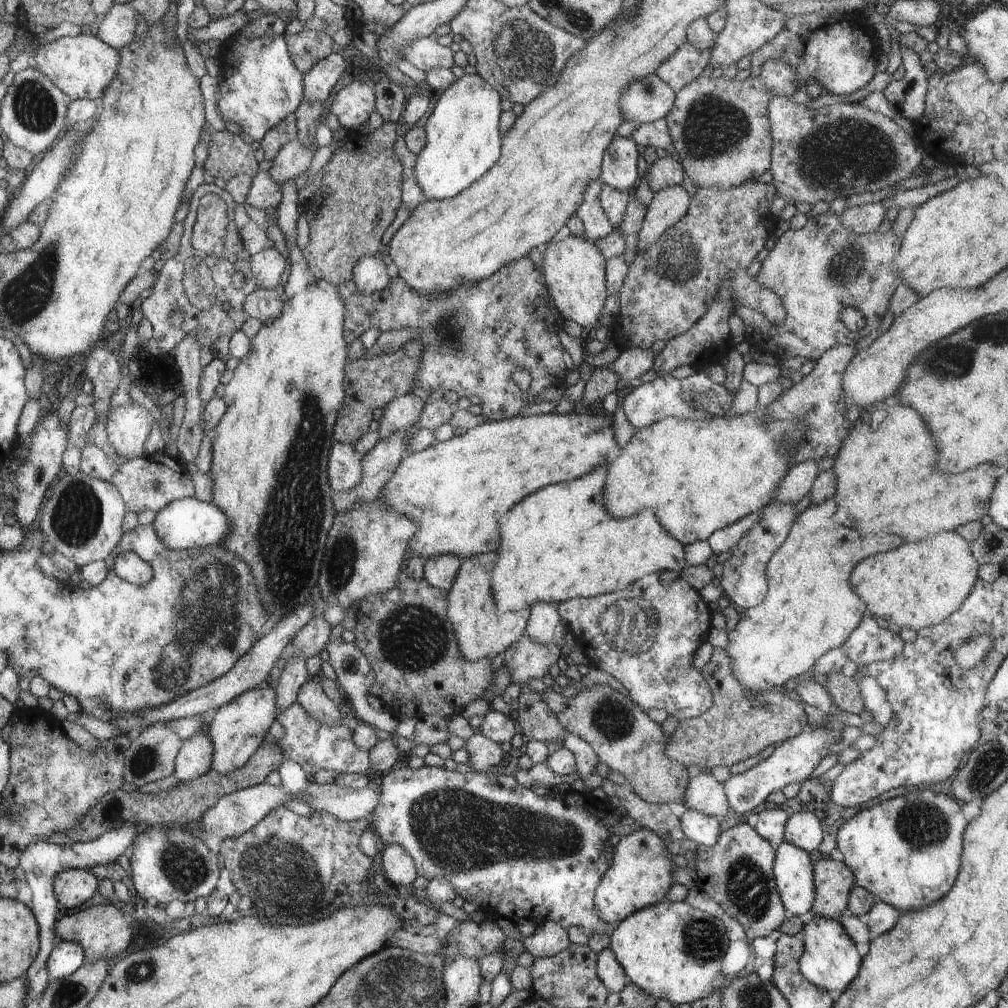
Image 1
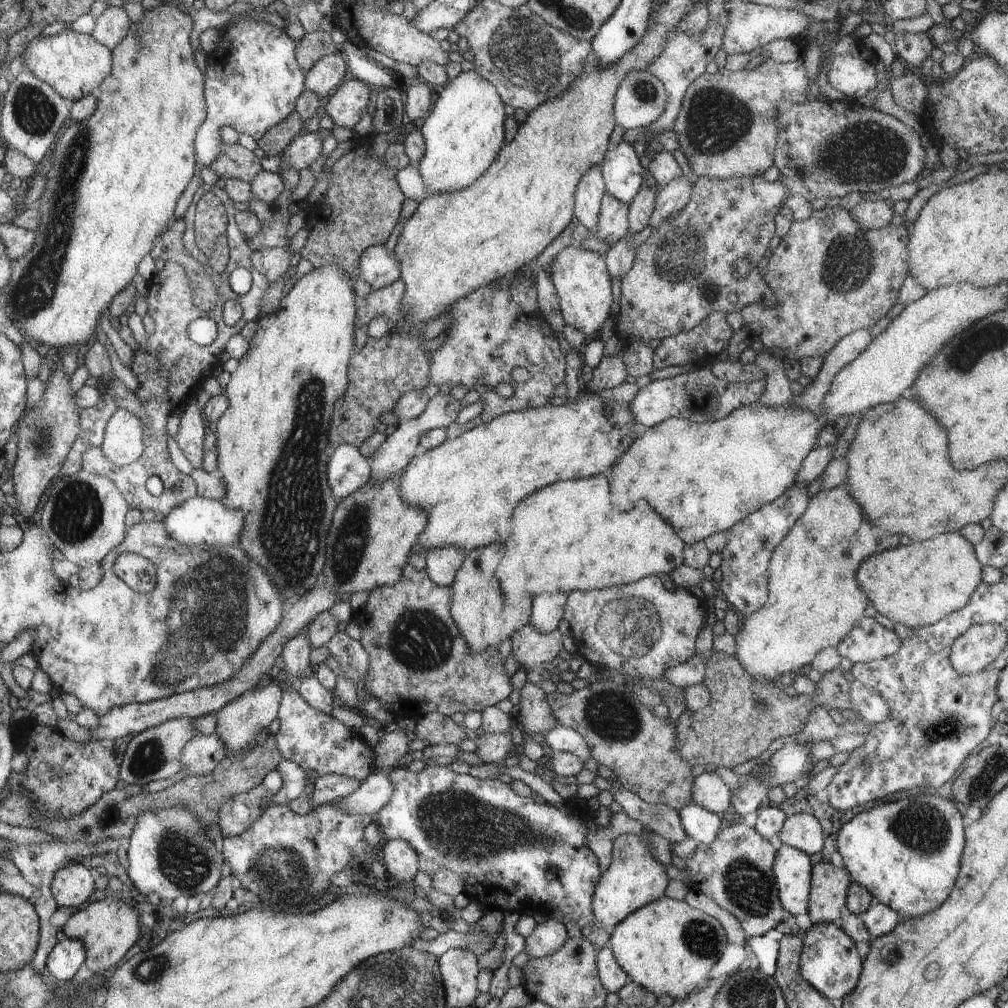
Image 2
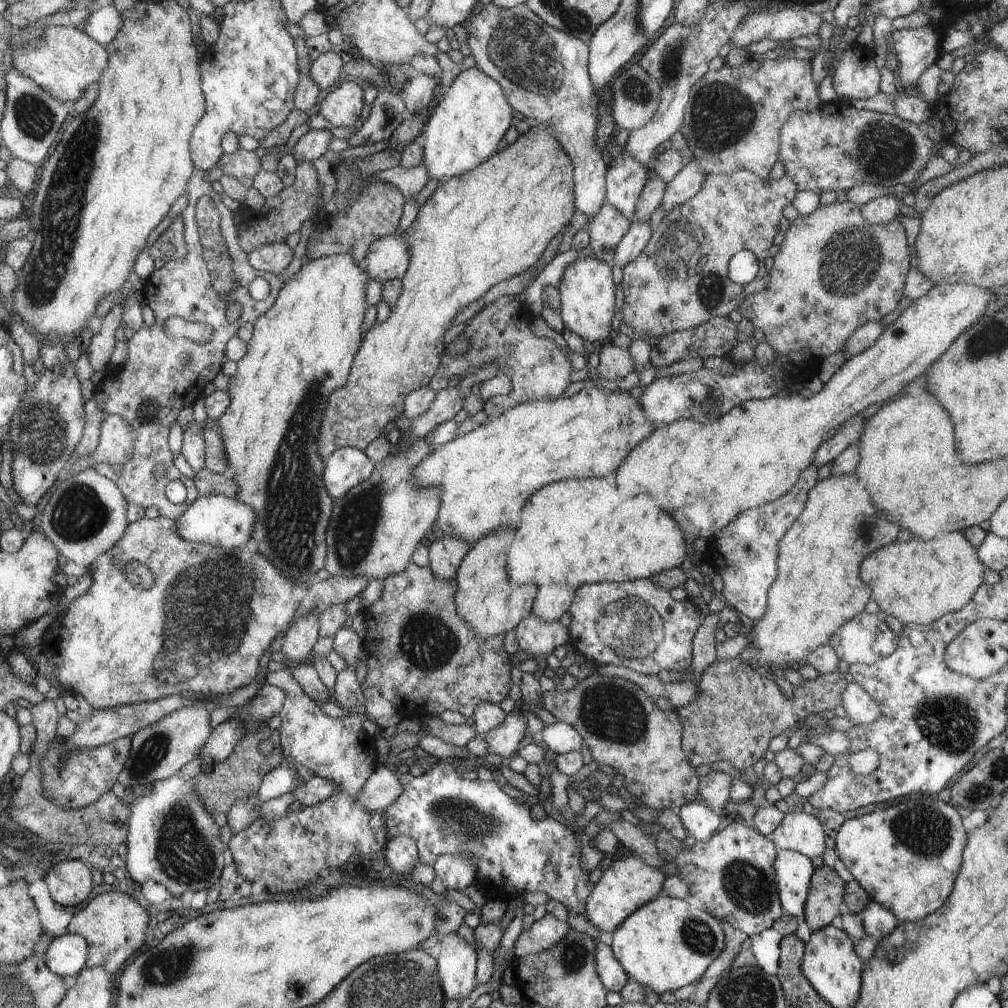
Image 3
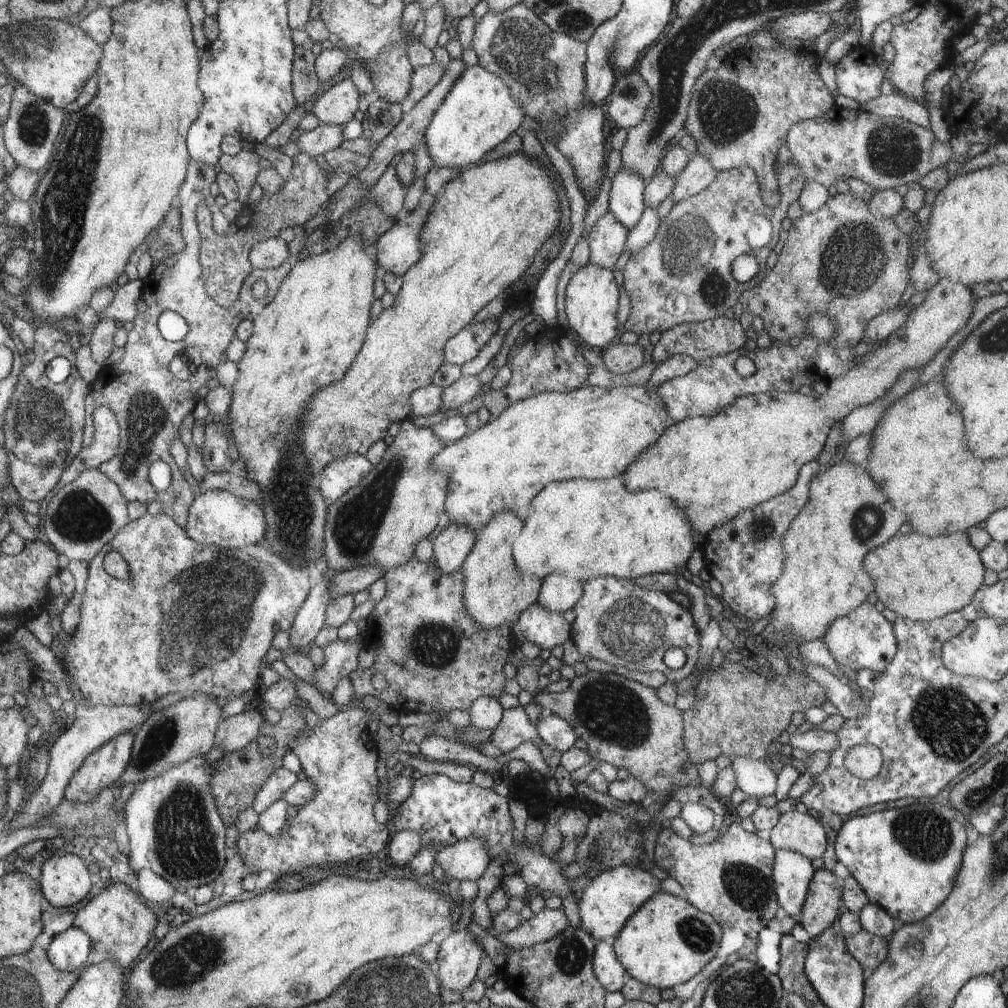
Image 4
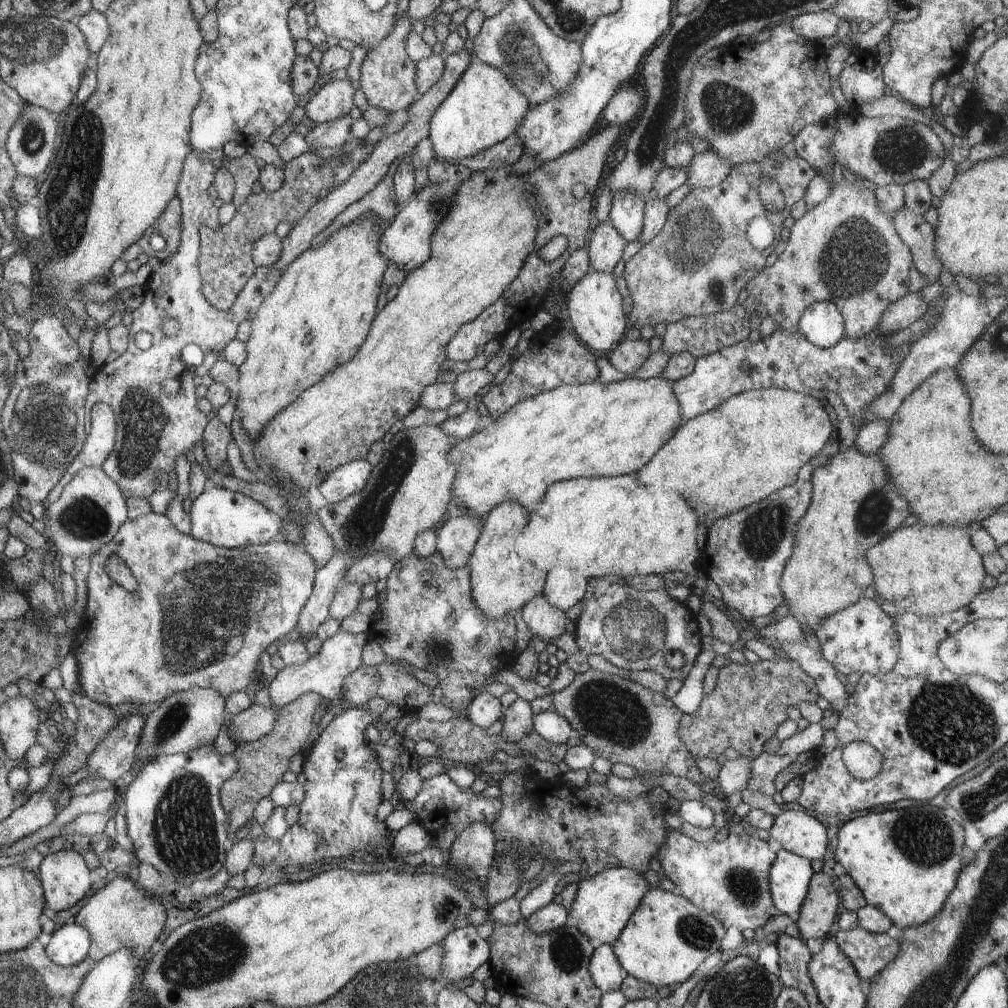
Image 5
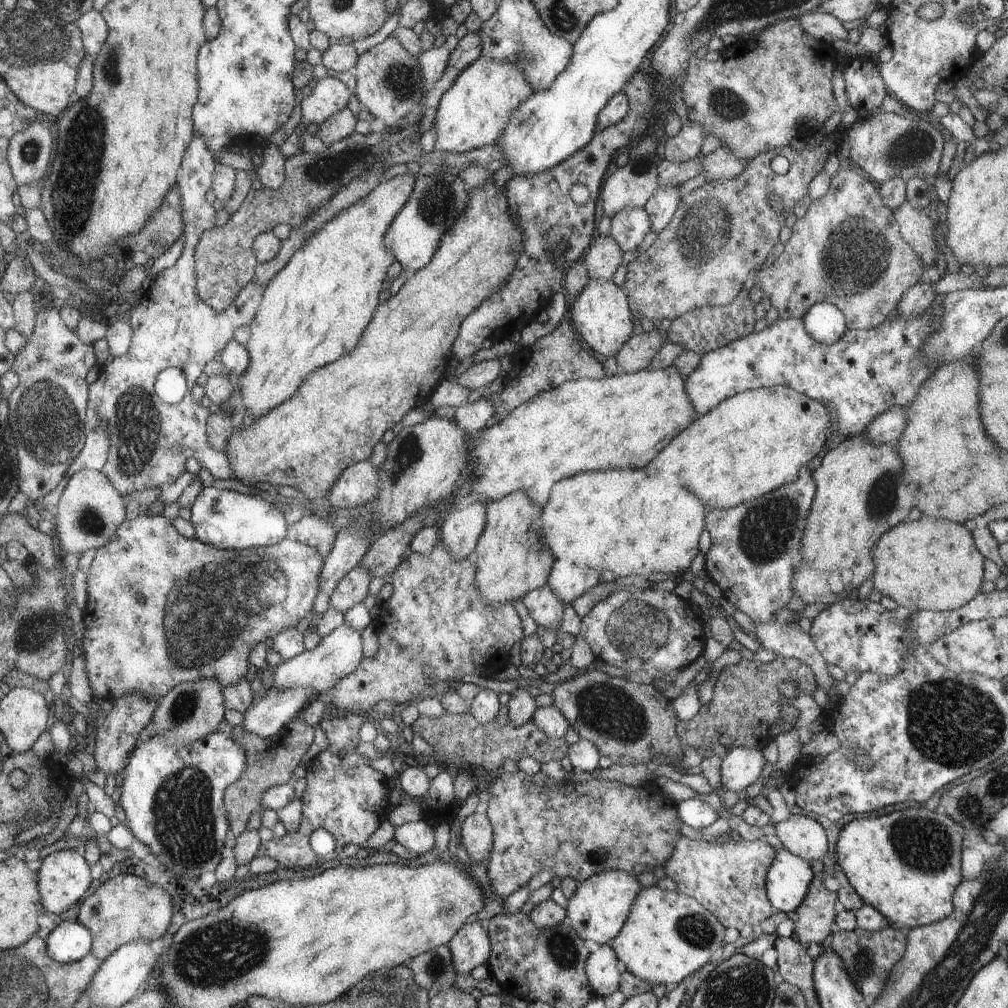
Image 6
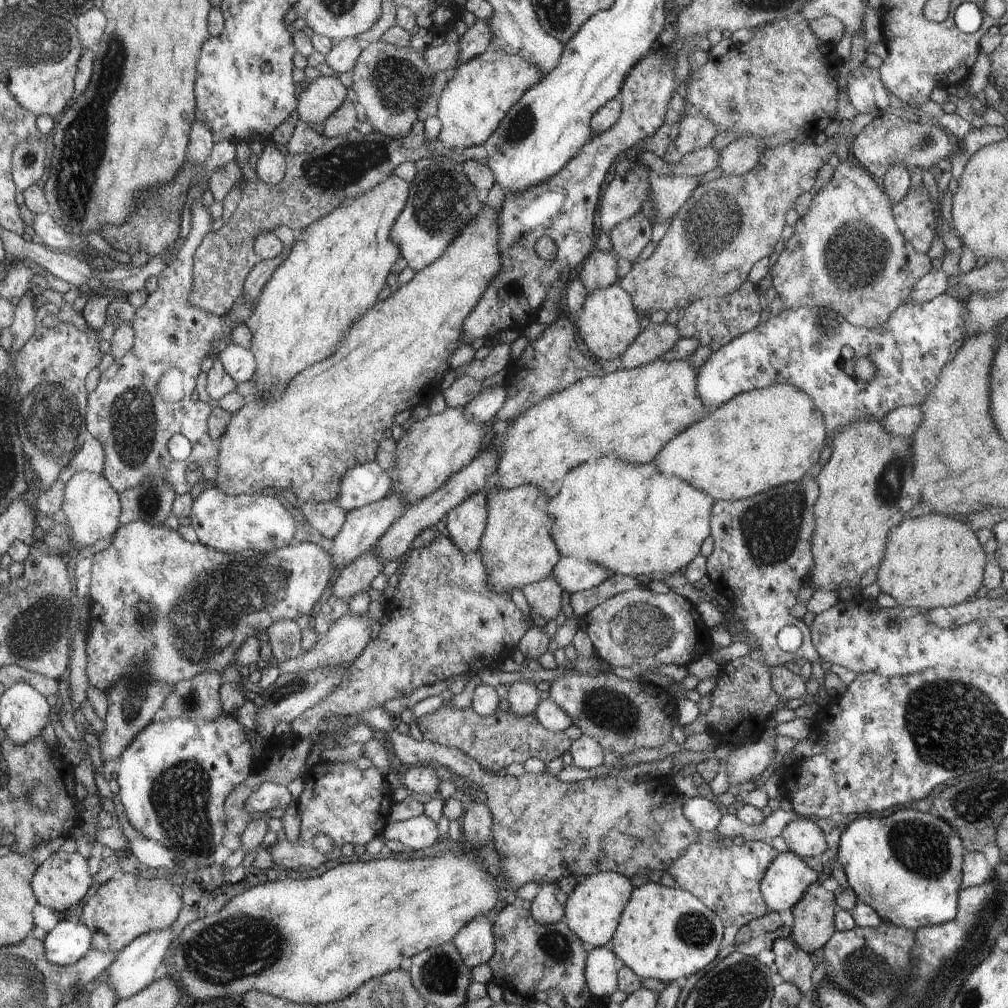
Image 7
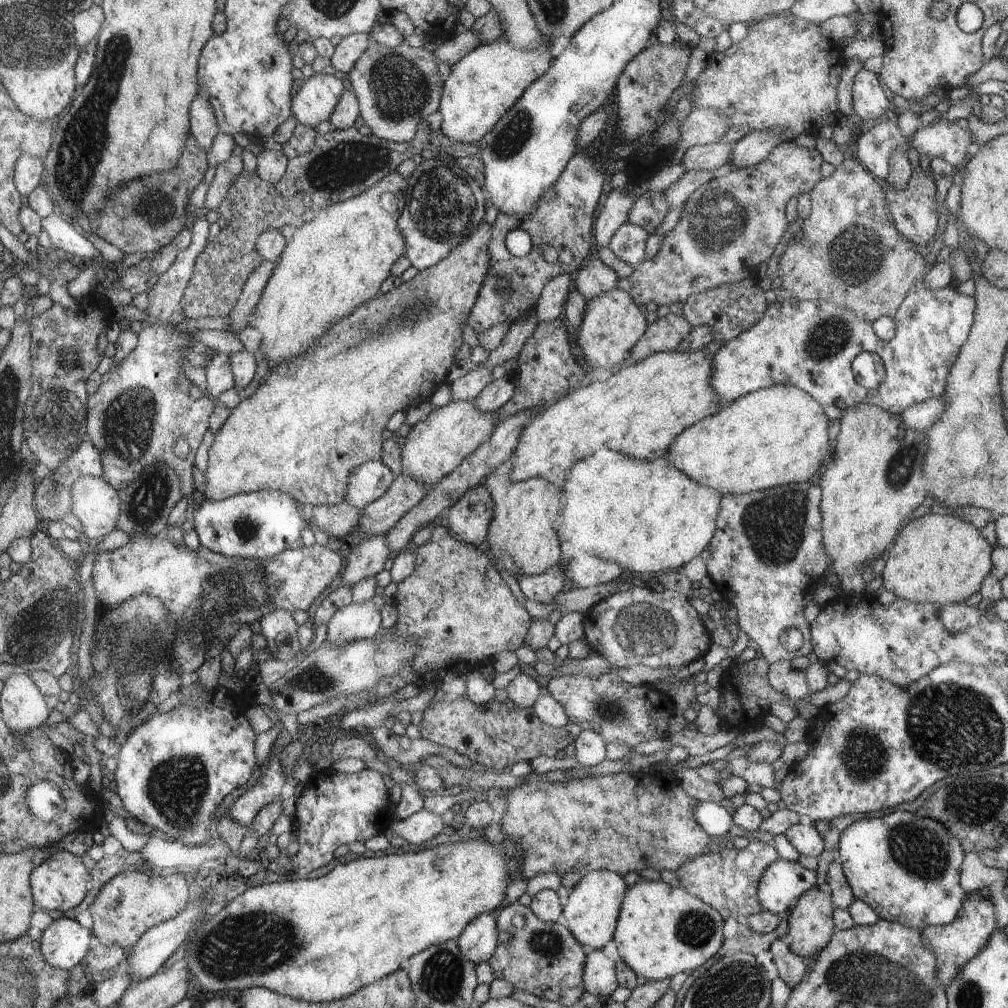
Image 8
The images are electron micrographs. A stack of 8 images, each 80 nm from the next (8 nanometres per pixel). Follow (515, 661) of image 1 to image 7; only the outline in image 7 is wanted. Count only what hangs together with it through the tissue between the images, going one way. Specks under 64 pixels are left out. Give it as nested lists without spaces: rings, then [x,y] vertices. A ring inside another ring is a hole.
[[[552,576],[546,580],[527,584],[521,588],[528,606],[547,621],[555,620],[560,614],[563,588]]]

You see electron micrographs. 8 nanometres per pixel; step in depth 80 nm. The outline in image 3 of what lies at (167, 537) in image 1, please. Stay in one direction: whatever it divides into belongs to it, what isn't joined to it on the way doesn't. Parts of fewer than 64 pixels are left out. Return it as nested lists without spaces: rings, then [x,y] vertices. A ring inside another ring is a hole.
[[[199,495],[194,502],[187,504],[187,509],[174,522],[178,534],[187,541],[233,549],[251,544],[256,510],[232,497]]]

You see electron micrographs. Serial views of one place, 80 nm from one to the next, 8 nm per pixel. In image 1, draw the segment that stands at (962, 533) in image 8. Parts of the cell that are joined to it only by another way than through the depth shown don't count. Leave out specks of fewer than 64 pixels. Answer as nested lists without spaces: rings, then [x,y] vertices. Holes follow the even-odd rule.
[[[944,531],[933,537],[907,542],[898,550],[870,556],[857,564],[850,573],[853,591],[867,604],[868,612],[877,620],[884,619],[900,628],[920,630],[924,627],[940,624],[962,606],[978,579],[978,561],[971,553],[969,542],[956,531]]]

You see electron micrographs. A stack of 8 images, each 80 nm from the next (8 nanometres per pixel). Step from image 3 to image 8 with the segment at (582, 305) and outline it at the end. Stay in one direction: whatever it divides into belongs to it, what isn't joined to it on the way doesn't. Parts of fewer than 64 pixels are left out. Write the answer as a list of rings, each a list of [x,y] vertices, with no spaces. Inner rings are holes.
[[[612,289],[590,299],[585,306],[582,322],[579,324],[578,344],[588,360],[589,369],[609,369],[628,358],[629,352],[645,334],[646,318],[638,310],[636,301],[624,289]]]

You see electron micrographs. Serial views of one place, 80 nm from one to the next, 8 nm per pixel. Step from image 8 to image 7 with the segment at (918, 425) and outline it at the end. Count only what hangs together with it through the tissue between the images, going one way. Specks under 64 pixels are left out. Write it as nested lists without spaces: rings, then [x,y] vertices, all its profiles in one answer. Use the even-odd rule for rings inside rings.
[[[921,406],[898,407],[891,410],[881,419],[881,425],[895,437],[902,437],[902,440],[908,440],[918,425],[922,422],[923,412]]]

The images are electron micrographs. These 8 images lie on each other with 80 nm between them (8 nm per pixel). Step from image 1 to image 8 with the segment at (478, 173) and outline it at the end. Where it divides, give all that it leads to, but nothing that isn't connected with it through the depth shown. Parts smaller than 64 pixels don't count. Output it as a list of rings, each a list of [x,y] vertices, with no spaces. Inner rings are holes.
[[[501,38],[493,43],[480,44],[451,67],[451,73],[442,85],[444,91],[439,107],[439,111],[443,116],[440,129],[443,135],[455,143],[468,143],[473,146],[482,142],[486,134],[497,126],[497,122],[502,118],[502,115],[509,111],[521,98],[522,94],[552,66],[552,60],[555,58],[552,54],[554,39],[546,38],[547,44],[534,51],[517,49],[506,38]]]

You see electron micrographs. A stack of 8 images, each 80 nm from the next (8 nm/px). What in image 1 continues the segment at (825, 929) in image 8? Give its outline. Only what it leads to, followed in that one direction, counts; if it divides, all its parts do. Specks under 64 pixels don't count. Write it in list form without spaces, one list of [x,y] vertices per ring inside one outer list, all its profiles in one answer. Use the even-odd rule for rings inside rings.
[[[820,857],[813,862],[815,915],[839,920],[846,908],[851,890],[856,886],[854,873],[844,861]]]

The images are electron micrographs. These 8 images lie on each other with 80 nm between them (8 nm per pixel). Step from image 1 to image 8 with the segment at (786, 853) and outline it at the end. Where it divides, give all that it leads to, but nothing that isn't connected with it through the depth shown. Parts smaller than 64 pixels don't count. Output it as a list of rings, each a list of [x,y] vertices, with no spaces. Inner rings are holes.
[[[779,857],[765,868],[756,886],[764,911],[778,914],[790,909],[792,902],[816,887],[816,871],[806,869],[798,861]]]

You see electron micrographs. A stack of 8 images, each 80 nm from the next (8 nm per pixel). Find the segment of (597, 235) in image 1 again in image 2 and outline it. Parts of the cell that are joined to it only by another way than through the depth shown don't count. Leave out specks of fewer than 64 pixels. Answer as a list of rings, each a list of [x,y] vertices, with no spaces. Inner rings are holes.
[[[597,165],[582,178],[576,190],[576,217],[593,235],[599,226],[601,202],[605,196],[605,179],[601,165]]]

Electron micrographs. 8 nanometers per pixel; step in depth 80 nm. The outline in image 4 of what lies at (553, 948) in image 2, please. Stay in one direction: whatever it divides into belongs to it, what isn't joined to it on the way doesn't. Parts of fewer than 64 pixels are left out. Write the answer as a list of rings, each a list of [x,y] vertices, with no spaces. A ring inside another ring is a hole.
[[[545,907],[540,913],[523,921],[512,932],[506,935],[506,944],[515,951],[523,948],[534,948],[537,944],[548,943],[569,926],[568,917],[562,908]]]

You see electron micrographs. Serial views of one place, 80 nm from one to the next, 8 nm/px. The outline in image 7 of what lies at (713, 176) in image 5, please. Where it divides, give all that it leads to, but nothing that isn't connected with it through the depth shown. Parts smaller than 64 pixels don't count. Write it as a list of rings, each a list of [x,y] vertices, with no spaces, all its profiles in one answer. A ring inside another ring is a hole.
[[[752,135],[735,139],[719,152],[718,168],[722,175],[745,175],[760,164],[764,150]]]

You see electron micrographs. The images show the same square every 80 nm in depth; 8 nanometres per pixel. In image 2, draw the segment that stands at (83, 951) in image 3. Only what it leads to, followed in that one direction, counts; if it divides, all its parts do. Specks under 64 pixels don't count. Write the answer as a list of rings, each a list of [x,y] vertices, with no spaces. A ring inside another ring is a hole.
[[[68,937],[58,941],[46,961],[48,975],[54,981],[70,980],[84,964],[86,955],[82,941]]]

